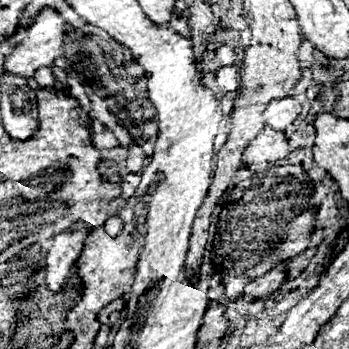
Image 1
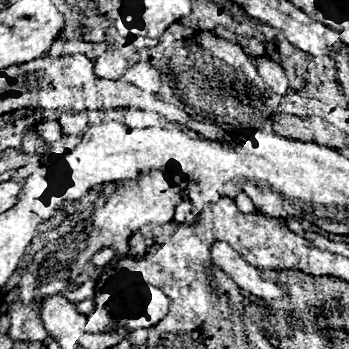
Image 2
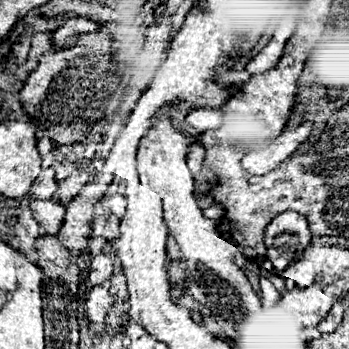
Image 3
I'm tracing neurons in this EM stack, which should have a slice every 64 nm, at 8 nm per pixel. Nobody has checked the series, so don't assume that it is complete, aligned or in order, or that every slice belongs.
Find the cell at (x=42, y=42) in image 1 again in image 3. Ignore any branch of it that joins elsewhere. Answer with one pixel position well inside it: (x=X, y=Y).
(x=303, y=307)

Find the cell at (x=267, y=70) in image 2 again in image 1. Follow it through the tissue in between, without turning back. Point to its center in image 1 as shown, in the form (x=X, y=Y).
(x=260, y=289)

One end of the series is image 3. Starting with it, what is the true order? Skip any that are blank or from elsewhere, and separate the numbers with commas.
3, 2, 1

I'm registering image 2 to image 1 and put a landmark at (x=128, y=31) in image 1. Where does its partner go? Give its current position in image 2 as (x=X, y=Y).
(x=26, y=226)

